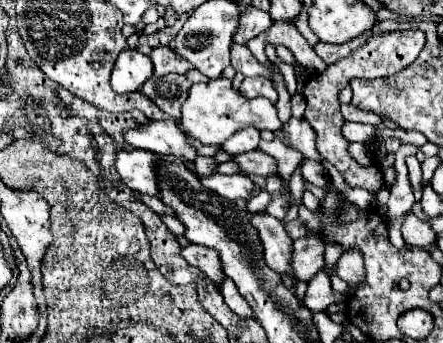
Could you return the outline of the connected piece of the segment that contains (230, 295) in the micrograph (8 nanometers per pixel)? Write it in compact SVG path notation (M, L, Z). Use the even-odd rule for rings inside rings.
M227 277L223 279L223 285L221 285L221 293L223 293L223 299L225 303L239 315L239 317L251 317L253 311L251 307L247 305L247 301L241 297L241 293L237 293L233 281L229 281Z

